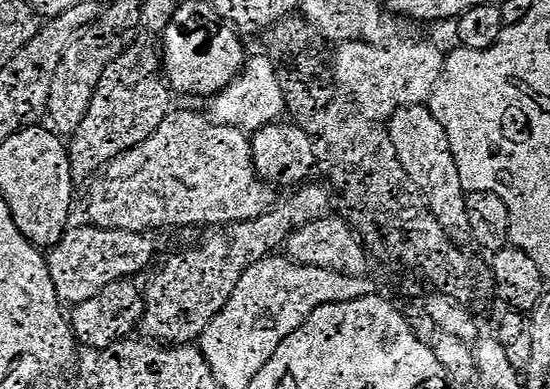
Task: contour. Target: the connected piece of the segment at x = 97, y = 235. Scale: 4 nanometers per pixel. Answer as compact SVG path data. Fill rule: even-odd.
M94 224L87 226L76 226L66 229L64 237L57 245L54 245L48 253L49 273L52 276L52 282L55 284L57 296L62 305L72 306L82 304L95 297L107 285L114 284L116 281L137 277L153 260L153 252L145 247L146 235L144 233L111 230L110 228L98 228Z

